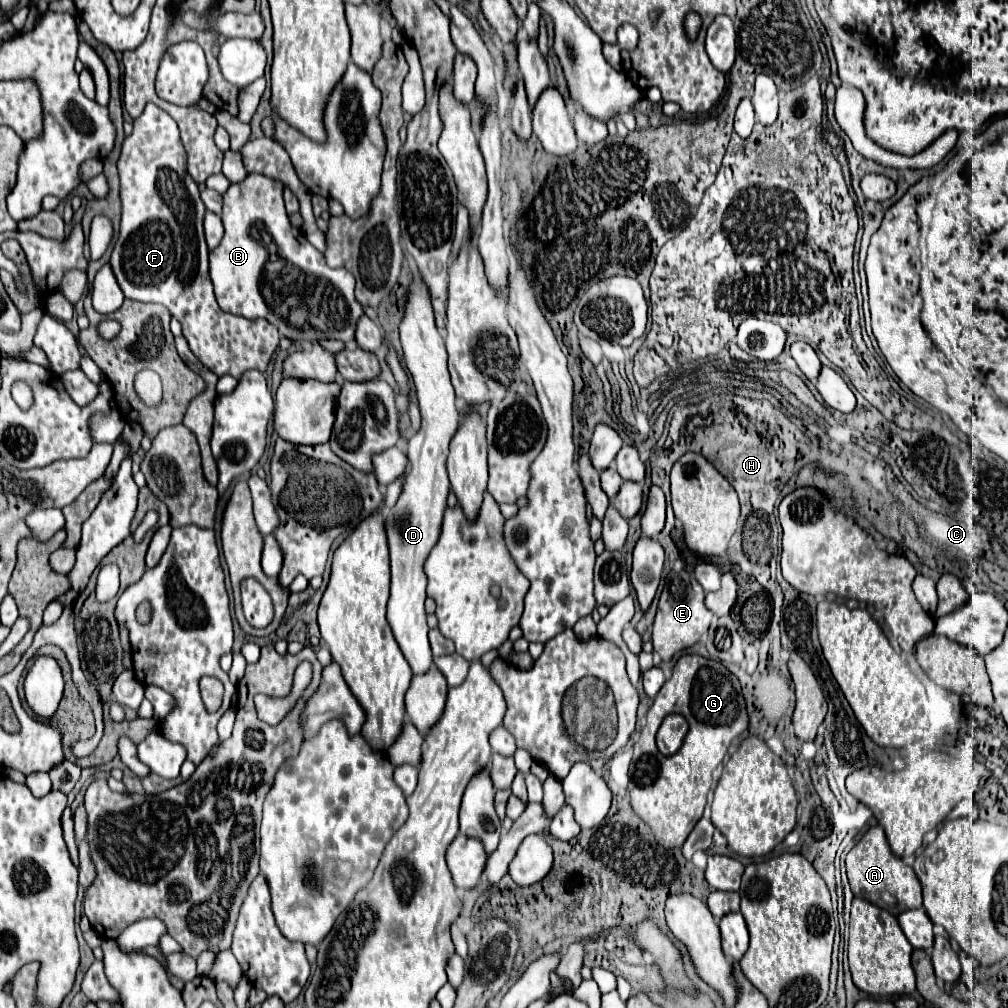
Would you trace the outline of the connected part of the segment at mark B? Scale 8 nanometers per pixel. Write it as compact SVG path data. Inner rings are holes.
M257 172L247 174L243 182L231 184L223 194L221 220L225 228L223 240L209 252L211 280L221 310L249 320L265 318L275 324L283 336L299 344L309 344L321 338L341 340L349 346L355 342L355 324L363 316L363 308L353 296L355 280L345 268L329 268L323 254L303 238L299 228L289 224L283 206L283 182Z

